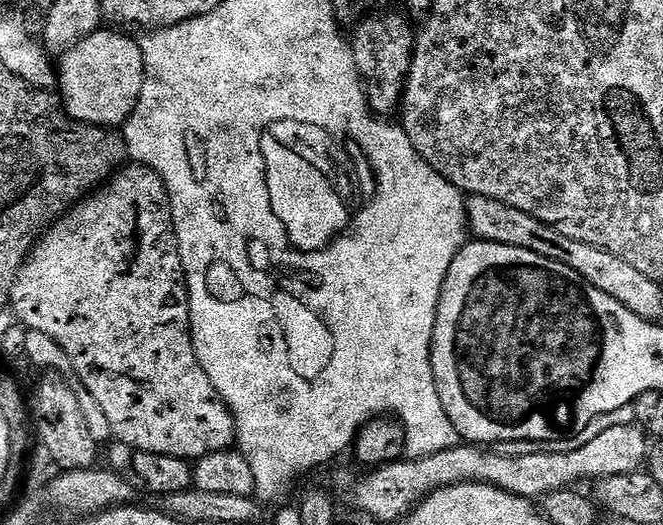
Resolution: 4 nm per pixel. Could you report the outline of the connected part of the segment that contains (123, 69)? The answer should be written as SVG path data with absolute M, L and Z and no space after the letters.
M97 30L92 33L91 36L87 36L85 40L81 40L79 44L67 49L63 53L64 58L60 62L60 68L58 64L58 96L62 101L62 107L73 120L82 124L91 124L94 128L110 128L113 130L119 129L126 121L132 116L133 110L136 108L138 98L142 94L142 82L144 81L144 63L142 62L142 50L139 43L135 39L131 40L131 35L121 34L116 30L108 30L112 32L104 32L105 30Z

